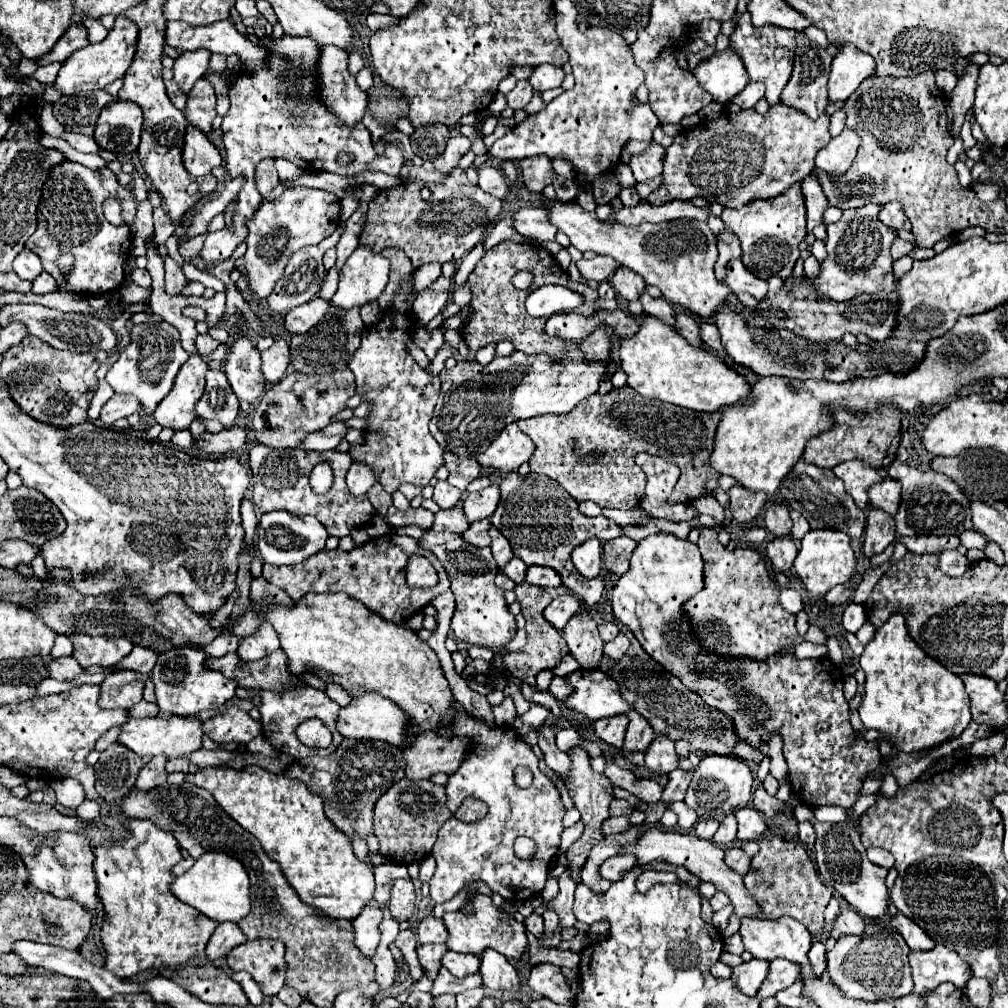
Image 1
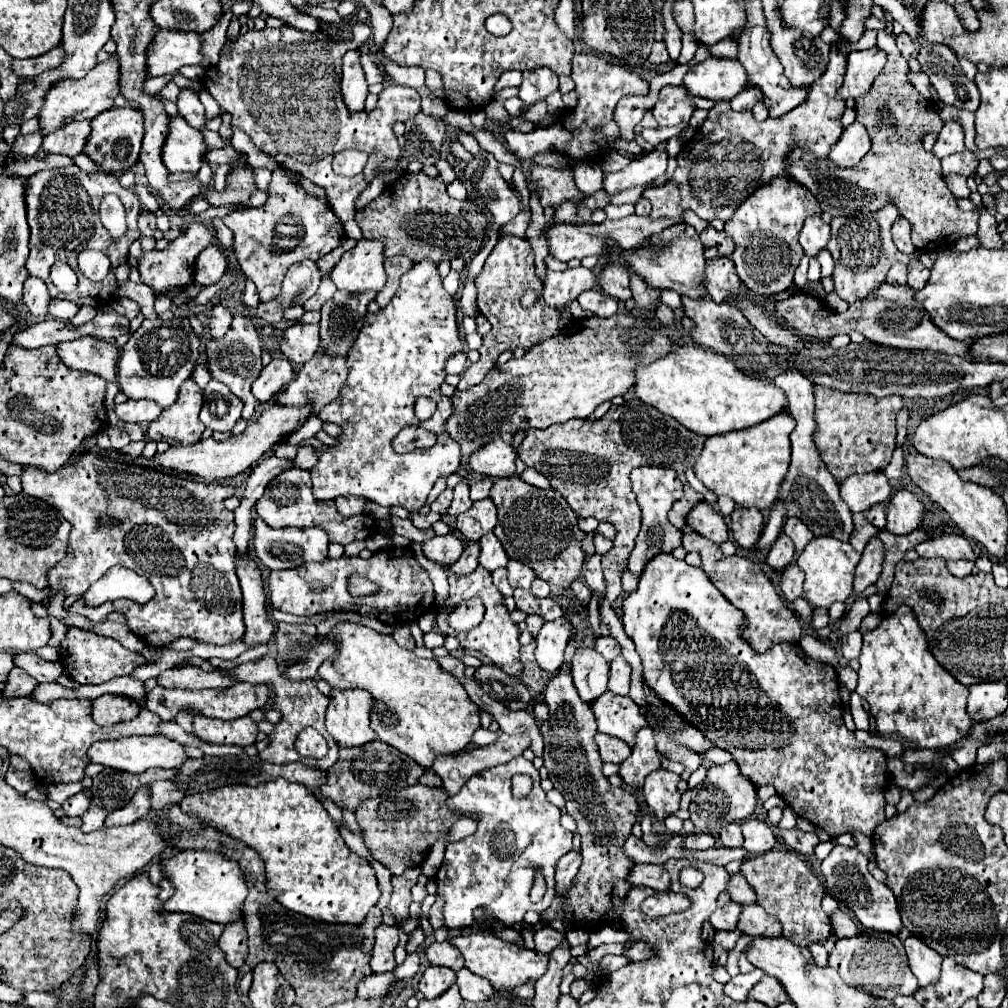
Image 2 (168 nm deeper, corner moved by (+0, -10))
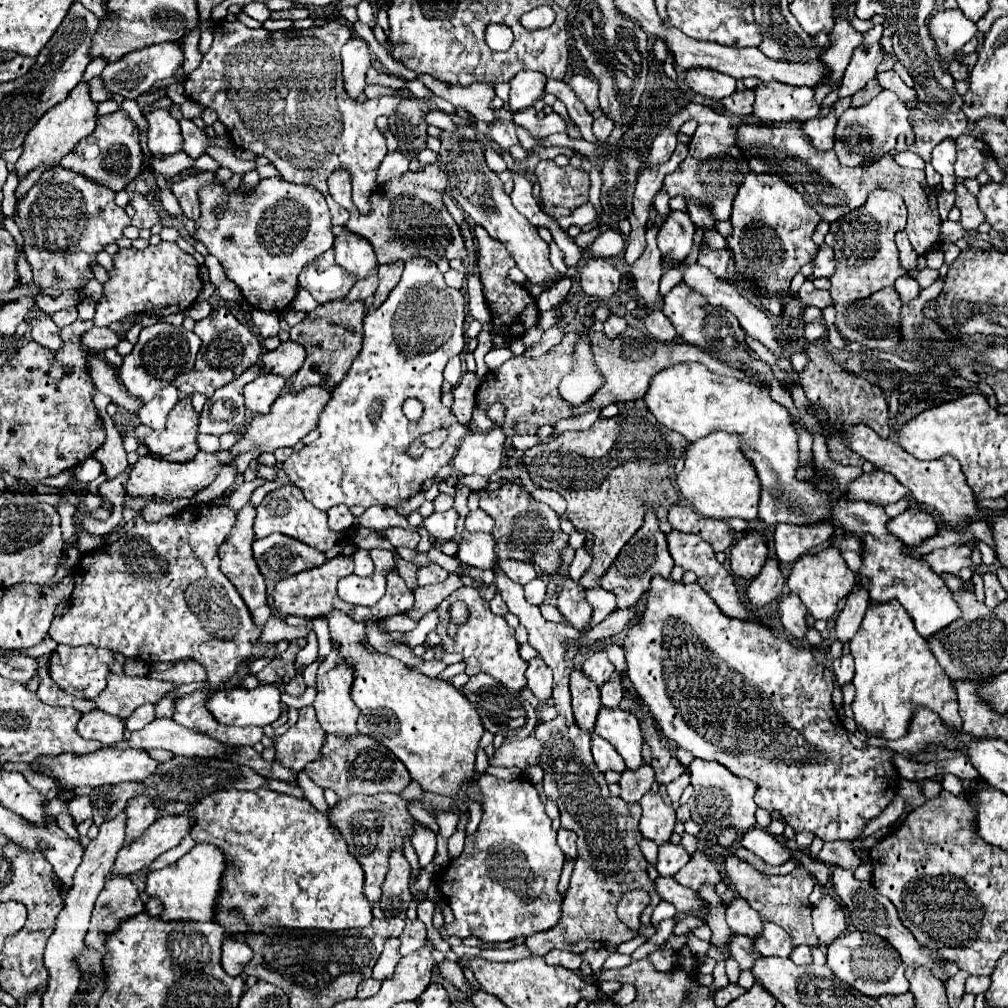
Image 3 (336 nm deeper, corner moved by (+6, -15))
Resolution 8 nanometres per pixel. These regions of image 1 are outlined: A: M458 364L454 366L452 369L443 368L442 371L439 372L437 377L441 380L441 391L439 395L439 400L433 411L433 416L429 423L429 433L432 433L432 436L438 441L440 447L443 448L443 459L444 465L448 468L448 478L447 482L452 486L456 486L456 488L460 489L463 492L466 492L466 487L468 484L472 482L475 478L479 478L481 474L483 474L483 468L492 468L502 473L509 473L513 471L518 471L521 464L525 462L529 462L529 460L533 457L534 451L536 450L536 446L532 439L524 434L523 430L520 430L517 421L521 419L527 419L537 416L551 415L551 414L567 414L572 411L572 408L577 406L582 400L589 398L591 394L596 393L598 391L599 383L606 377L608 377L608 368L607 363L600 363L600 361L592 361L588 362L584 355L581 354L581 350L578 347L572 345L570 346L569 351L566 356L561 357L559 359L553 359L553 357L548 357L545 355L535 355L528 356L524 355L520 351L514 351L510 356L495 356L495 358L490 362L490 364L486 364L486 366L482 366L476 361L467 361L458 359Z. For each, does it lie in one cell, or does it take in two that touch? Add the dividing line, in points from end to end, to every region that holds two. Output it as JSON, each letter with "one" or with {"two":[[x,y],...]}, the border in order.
{"A":{"two":[[516,423],[508,423],[476,457],[482,469]]}}

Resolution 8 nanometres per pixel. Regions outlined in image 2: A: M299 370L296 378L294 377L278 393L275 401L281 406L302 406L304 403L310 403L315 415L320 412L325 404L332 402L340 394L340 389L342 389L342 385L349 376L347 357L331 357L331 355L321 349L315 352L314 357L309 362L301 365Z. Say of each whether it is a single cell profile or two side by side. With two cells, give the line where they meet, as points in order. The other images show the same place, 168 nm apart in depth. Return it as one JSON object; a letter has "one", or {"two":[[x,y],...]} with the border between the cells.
{"A":"one"}

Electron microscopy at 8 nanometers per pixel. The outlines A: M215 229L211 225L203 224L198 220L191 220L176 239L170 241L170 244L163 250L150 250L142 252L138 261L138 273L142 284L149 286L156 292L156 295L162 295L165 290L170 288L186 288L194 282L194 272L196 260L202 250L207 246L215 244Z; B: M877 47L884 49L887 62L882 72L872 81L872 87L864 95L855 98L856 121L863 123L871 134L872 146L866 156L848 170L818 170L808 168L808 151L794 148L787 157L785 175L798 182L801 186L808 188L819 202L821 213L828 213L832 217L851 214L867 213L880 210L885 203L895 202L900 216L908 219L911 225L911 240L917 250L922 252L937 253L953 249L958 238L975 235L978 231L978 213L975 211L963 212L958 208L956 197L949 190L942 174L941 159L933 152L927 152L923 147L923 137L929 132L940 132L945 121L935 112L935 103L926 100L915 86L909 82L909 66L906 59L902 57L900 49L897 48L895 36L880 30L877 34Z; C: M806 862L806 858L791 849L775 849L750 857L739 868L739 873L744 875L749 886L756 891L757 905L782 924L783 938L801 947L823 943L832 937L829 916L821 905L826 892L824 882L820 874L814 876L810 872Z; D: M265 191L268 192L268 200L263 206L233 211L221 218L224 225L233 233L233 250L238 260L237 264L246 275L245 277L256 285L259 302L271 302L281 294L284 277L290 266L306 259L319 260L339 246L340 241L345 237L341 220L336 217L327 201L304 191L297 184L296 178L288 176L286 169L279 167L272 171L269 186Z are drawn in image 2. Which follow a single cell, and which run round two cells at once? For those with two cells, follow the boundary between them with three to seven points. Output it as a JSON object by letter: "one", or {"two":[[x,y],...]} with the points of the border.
{"A":"one","B":"one","C":"one","D":"one"}

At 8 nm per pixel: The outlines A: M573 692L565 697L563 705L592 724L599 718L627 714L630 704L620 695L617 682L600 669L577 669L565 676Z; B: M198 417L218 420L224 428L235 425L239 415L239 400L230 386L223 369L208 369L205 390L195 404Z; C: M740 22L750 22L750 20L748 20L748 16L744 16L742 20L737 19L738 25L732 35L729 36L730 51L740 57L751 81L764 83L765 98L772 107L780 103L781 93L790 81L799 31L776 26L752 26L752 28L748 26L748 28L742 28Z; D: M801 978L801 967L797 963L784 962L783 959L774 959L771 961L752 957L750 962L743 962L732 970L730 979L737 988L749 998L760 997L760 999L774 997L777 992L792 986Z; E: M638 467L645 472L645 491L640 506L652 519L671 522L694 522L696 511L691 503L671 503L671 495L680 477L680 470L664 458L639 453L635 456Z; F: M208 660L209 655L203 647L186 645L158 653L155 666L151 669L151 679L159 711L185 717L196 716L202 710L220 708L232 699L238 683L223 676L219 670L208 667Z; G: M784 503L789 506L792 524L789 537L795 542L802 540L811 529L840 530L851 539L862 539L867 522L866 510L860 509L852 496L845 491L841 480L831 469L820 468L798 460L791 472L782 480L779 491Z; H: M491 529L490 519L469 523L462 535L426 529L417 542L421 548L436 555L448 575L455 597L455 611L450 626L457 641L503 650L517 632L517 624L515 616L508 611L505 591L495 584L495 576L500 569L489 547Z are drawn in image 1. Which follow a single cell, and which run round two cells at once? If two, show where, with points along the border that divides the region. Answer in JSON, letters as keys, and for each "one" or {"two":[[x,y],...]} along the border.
{"A":"one","B":"one","C":"one","D":{"two":[[770,961],[768,971],[757,991],[759,996]]},"E":"one","F":"one","G":{"two":[[790,509],[795,509],[811,528]]},"H":{"two":[[462,535],[470,543],[488,547]]}}

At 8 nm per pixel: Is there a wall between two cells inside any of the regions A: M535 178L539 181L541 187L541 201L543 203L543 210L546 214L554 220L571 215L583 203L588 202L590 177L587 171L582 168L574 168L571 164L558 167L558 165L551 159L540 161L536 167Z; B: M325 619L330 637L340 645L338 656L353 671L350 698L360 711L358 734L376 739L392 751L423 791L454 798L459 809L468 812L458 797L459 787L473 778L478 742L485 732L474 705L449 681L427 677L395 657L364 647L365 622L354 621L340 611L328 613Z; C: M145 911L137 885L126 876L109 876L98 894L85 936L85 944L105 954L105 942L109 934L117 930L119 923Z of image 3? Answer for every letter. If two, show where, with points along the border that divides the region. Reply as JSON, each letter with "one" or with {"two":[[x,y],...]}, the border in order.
{"A":"one","B":"one","C":"one"}

